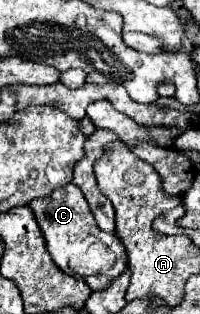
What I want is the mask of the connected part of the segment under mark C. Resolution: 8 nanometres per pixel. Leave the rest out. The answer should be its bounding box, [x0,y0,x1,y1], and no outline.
[30,184,128,290]

